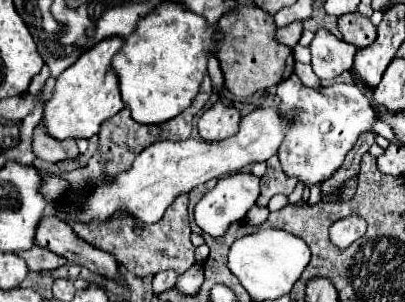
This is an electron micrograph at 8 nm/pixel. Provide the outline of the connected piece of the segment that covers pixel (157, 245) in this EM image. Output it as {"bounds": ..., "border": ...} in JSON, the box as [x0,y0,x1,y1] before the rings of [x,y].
{"bounds":[67,194,193,276],"border":[[[181,194],[163,214],[163,218],[157,224],[141,224],[135,222],[135,218],[129,218],[127,214],[115,214],[105,224],[79,224],[79,222],[67,222],[73,232],[83,238],[85,242],[93,244],[99,250],[105,250],[115,256],[117,264],[125,270],[133,272],[135,276],[155,276],[163,270],[173,270],[177,274],[183,274],[193,266],[193,244],[189,240],[191,228],[189,228],[189,212],[187,212],[187,194]]]}

